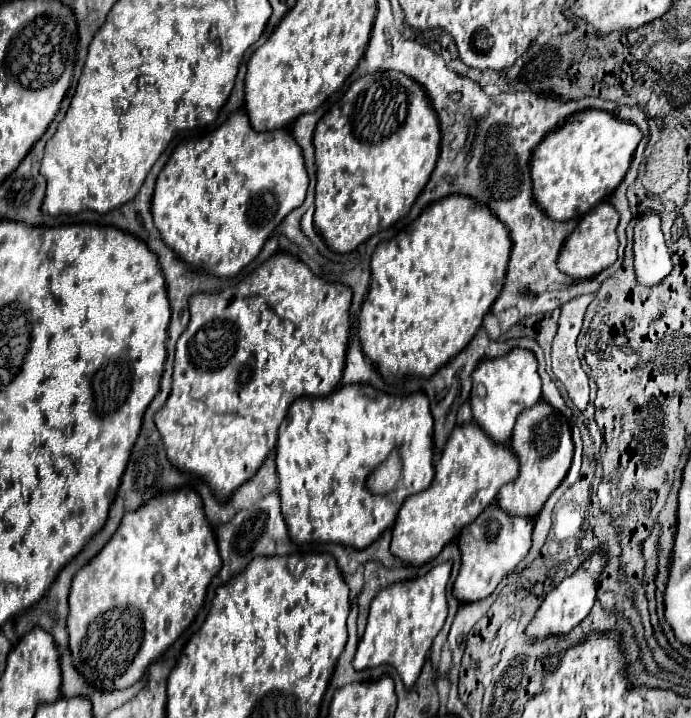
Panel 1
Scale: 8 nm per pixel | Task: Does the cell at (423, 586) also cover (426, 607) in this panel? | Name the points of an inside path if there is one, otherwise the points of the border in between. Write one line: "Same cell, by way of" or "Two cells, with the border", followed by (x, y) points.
Same cell, by way of (427, 597)

